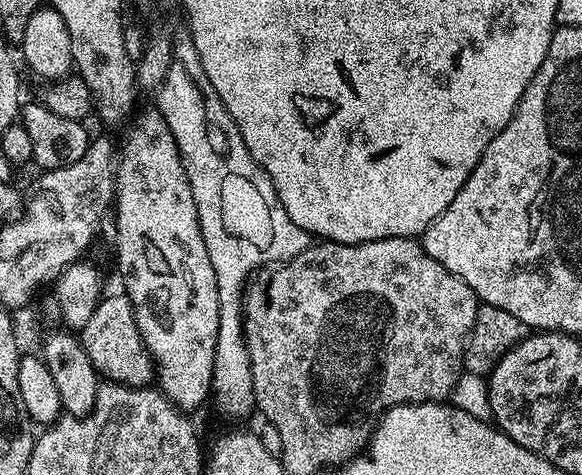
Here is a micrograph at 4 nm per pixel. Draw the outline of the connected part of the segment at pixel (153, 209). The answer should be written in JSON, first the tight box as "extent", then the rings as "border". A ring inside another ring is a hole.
{"extent":[114,111,218,411],"border":[[[158,111],[144,113],[132,125],[132,130],[118,145],[118,168],[116,171],[116,195],[114,198],[114,217],[116,213],[116,261],[120,264],[120,273],[124,276],[123,292],[132,300],[134,319],[138,323],[140,337],[152,356],[154,377],[161,393],[165,393],[179,409],[193,411],[204,400],[209,400],[214,375],[214,347],[218,343],[218,283],[214,275],[214,267],[210,267],[210,255],[206,251],[206,243],[202,239],[202,227],[198,223],[198,207],[194,203],[194,191],[190,191],[190,183],[186,179],[186,171],[182,167],[182,159],[178,147],[174,143],[174,135],[170,127],[166,127],[164,117]]]}

